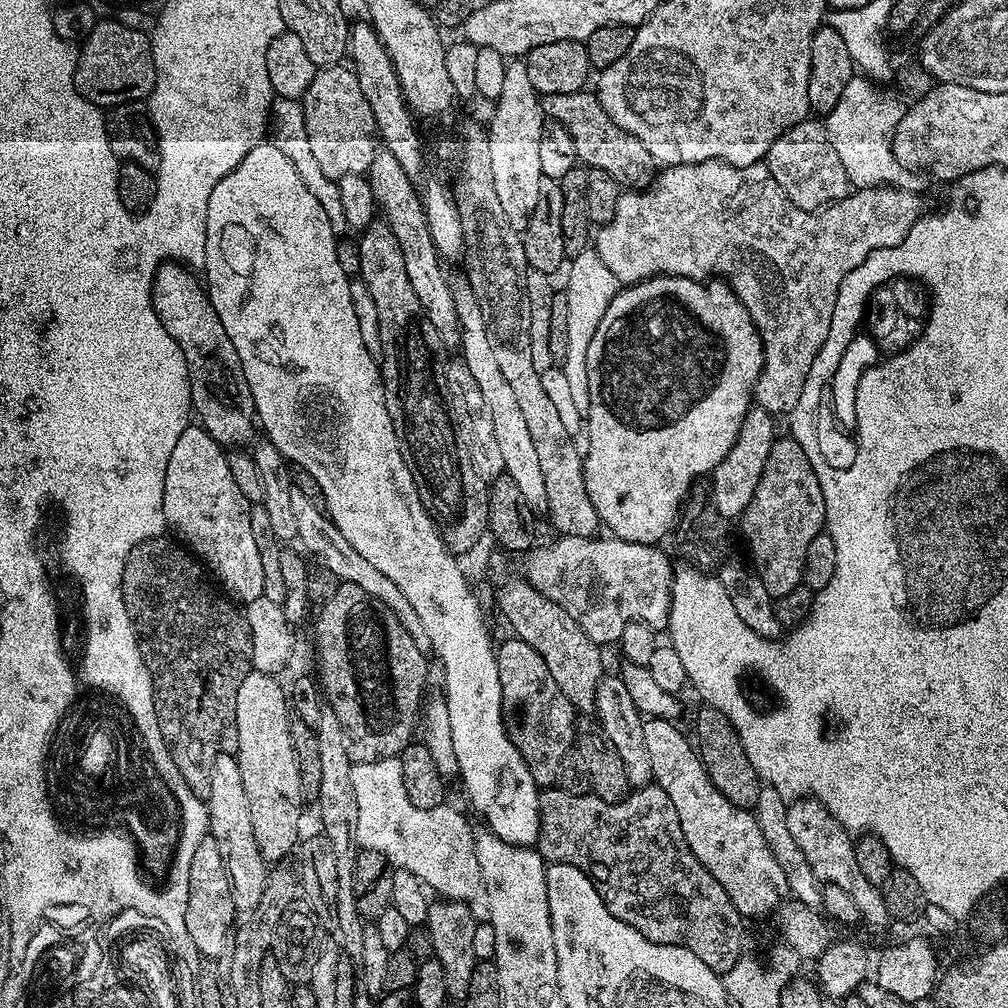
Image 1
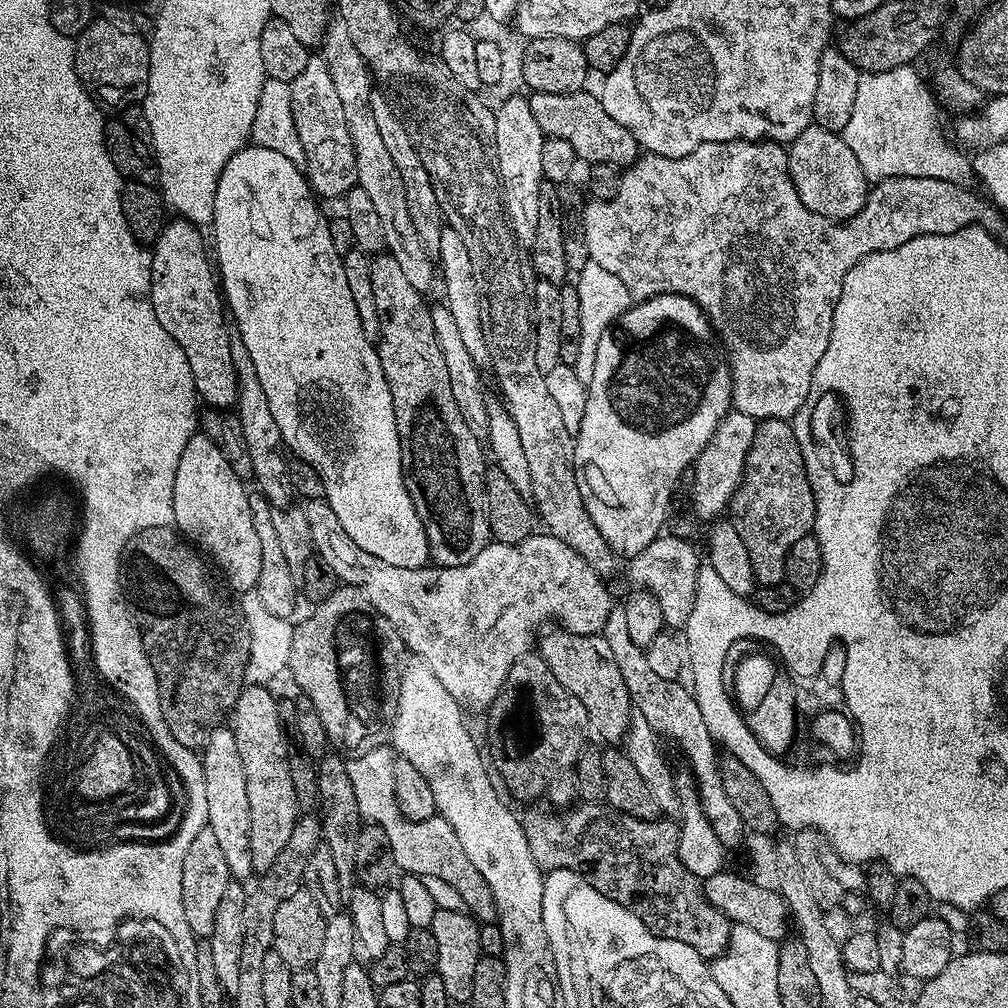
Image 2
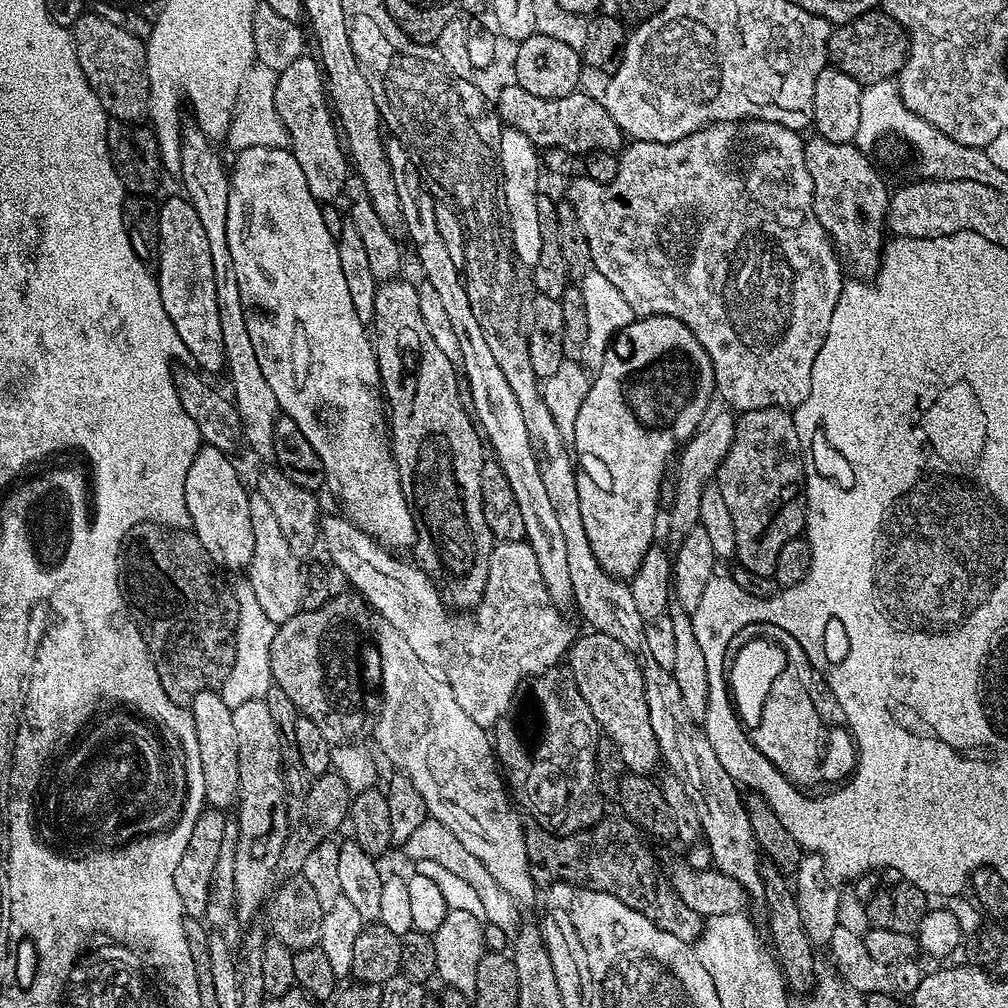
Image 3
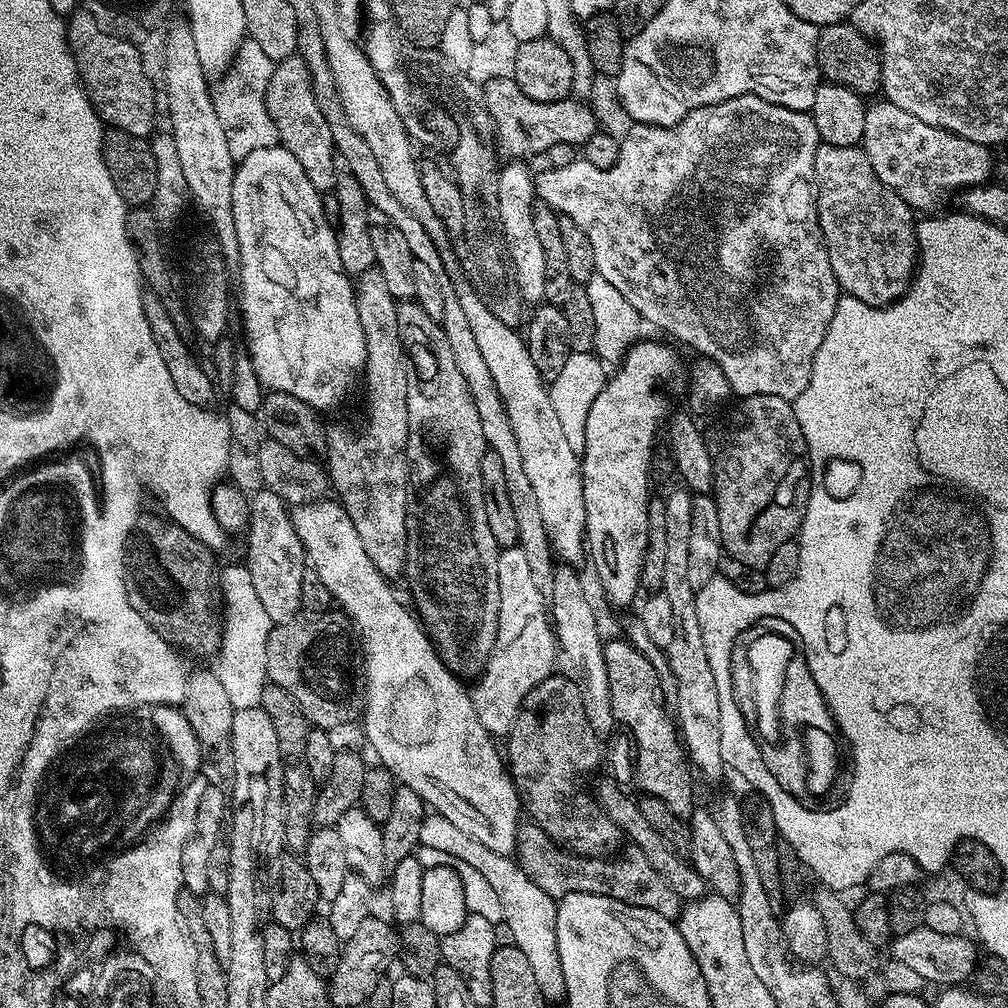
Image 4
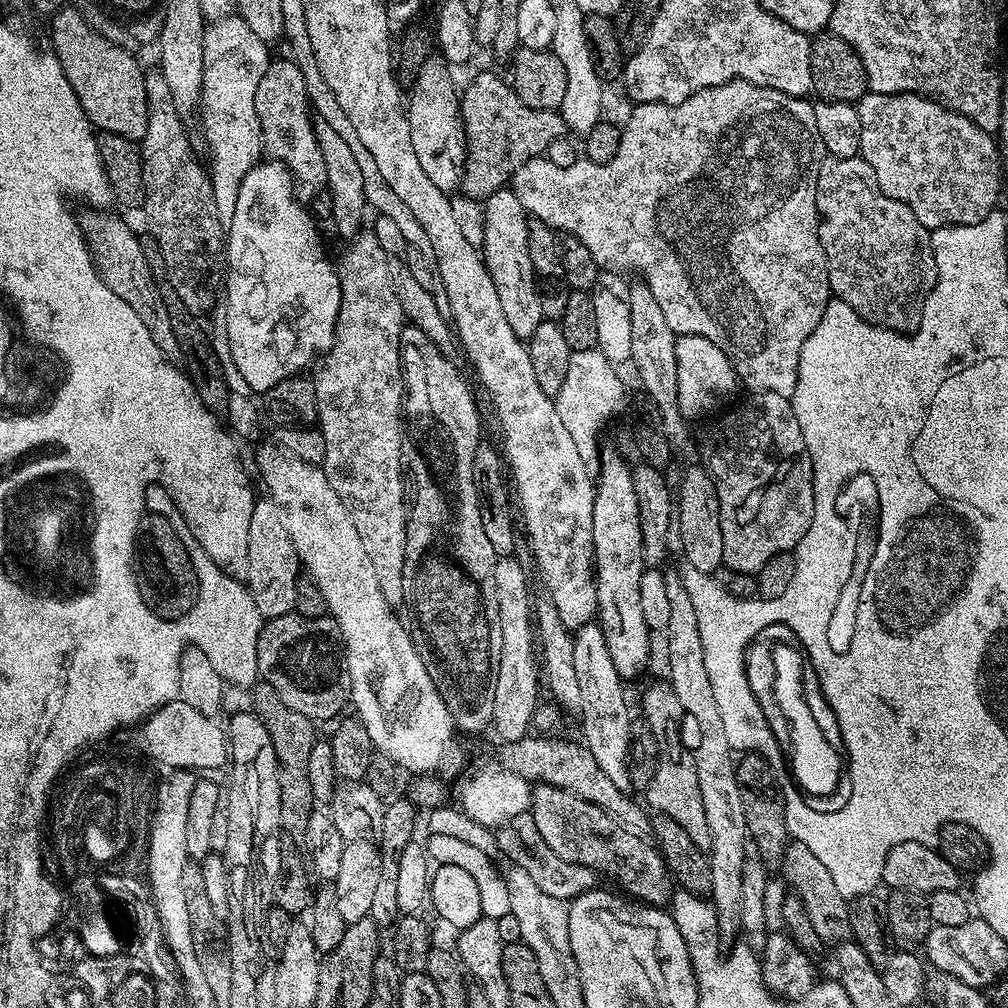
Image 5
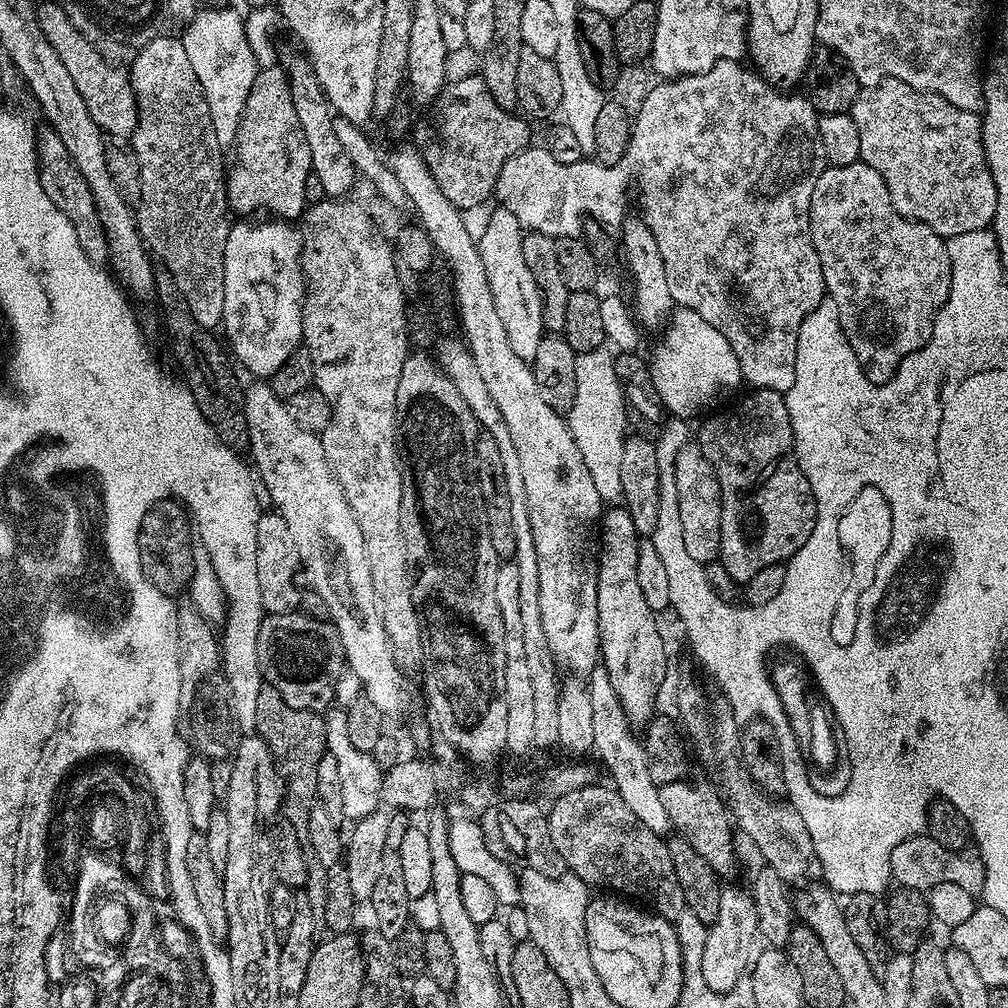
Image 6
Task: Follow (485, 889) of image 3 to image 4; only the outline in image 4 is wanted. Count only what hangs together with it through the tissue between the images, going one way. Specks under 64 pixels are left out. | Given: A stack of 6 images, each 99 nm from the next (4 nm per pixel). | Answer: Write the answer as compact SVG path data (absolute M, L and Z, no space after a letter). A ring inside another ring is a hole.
M439 814L425 815L422 822L420 844L433 848L436 854L445 852L462 858L462 862L470 862L472 868L477 868L490 882L490 886L498 894L502 902L504 923L510 926L514 934L516 948L526 954L530 967L534 970L534 978L538 981L538 990L544 995L549 1005L563 1001L566 997L566 978L562 978L562 962L558 954L558 938L556 937L556 905L557 901L546 890L538 890L534 882L530 882L527 874L520 869L512 856L503 856L490 846L482 846L478 838L470 838L459 826L454 826L450 818Z

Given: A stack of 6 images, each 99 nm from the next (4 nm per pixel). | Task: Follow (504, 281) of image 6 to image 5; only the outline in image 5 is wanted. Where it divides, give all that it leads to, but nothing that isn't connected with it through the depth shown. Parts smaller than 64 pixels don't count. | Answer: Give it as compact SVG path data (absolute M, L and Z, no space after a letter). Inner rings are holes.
M508 186L490 194L487 200L483 201L482 208L484 208L484 244L482 243L484 265L488 268L490 278L494 278L494 286L498 290L498 299L502 301L506 322L510 322L510 330L514 330L514 334L518 334L521 340L527 342L534 334L534 330L538 330L540 321L544 319L538 277L530 260L530 250L528 249L528 221L530 217L525 212L522 202L518 202L518 194L514 194L511 187Z

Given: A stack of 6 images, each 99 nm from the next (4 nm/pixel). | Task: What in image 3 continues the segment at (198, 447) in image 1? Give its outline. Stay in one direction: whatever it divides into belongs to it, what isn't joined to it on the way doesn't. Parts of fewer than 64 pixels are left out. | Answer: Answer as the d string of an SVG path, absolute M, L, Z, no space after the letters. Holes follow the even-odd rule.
M207 446L200 447L194 462L190 462L190 470L186 470L184 497L186 498L186 510L190 514L192 523L190 531L198 538L198 542L202 542L212 563L221 569L240 568L244 570L247 569L250 558L254 554L254 529L250 526L250 506L248 505L250 492L249 489L244 489L244 484L240 481L232 460L233 457L222 450Z

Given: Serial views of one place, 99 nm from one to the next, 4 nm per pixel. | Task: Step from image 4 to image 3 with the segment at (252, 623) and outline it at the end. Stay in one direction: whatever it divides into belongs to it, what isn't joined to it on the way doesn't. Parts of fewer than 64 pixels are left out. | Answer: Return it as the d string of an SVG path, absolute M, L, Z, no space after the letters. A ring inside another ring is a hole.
M247 582L235 585L238 602L238 626L234 630L234 666L230 666L230 674L218 689L222 702L232 709L242 706L242 702L263 700L264 695L274 687L270 670L270 642L274 642L274 634L278 625L266 618L262 606L258 606L258 598L254 598L254 590Z

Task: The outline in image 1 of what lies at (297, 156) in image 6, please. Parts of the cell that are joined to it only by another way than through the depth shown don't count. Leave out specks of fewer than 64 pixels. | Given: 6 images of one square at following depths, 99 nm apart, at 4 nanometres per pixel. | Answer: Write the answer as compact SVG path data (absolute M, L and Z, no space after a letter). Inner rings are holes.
M339 63L333 64L330 68L319 69L310 82L302 103L305 112L306 138L310 140L311 151L326 178L338 182L350 174L365 175L378 151L378 131L374 114L370 110L370 102L366 102L366 94L362 94L362 86L358 86L358 78L351 67Z

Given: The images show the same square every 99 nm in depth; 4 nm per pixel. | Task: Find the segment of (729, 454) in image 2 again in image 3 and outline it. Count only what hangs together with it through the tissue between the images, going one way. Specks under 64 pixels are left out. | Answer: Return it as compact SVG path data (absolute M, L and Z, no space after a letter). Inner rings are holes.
M723 411L718 413L716 417L713 415L707 423L697 428L696 433L689 438L687 444L679 449L678 460L680 456L680 465L677 466L676 472L674 471L676 482L674 506L667 509L666 512L668 524L677 534L686 533L699 525L698 506L702 503L702 490L705 483L715 477L716 471L720 468L720 463L726 458L726 454L734 442L737 417L731 411Z

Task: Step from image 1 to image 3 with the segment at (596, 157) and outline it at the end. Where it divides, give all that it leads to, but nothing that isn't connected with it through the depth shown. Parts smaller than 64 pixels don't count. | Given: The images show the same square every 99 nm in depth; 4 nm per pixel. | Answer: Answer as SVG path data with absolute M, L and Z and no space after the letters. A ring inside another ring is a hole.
M509 82L500 92L500 97L494 100L494 107L500 114L500 119L509 128L522 130L530 142L536 144L537 149L561 148L570 150L574 154L587 154L594 150L606 150L619 153L625 147L626 137L624 131L610 118L606 106L599 99L587 96L584 90L570 93L566 98L538 98L538 94L530 94L530 90L522 90L522 86L515 82Z

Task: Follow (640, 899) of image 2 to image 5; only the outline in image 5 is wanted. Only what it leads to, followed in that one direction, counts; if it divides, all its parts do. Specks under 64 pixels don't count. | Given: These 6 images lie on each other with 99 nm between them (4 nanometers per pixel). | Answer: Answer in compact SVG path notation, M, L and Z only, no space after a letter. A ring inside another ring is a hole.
M531 811L515 816L511 822L495 833L494 840L495 843L496 840L500 843L501 850L509 856L507 859L513 864L522 866L522 870L526 870L526 874L530 874L530 878L538 882L538 887L546 890L546 894L550 894L550 898L571 902L597 887L598 876L591 868L566 862L566 858L558 858L558 854L554 854L550 846L546 846L542 834L538 834L538 826L534 826Z

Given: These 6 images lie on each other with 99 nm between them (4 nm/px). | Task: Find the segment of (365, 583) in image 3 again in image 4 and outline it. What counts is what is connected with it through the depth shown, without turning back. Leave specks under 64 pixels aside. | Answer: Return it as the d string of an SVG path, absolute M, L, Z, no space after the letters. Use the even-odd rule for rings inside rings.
M506 548L498 558L498 622L496 641L484 671L475 681L476 689L471 689L472 705L478 714L478 722L486 726L489 736L507 737L514 726L514 718L524 707L526 694L538 686L538 682L553 675L552 668L558 664L558 645L554 625L550 619L550 608L545 593L541 592L526 554L519 548Z

